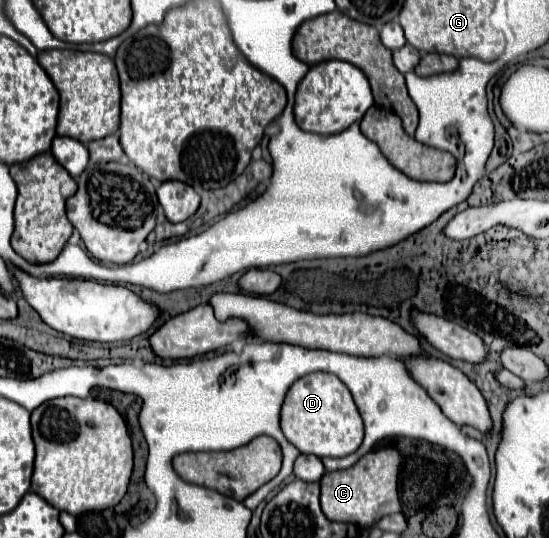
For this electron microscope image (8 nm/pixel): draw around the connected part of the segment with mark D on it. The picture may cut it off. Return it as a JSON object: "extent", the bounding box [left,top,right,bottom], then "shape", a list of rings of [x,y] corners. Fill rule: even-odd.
{"extent":[282,372,364,458],"shape":[[[328,372],[302,376],[292,384],[282,406],[282,432],[302,454],[342,458],[356,452],[364,440],[364,422],[346,384]]]}

